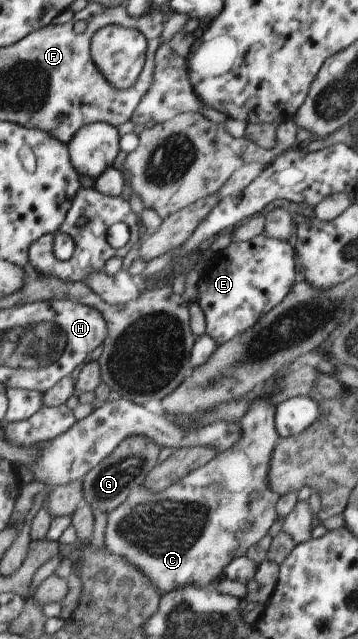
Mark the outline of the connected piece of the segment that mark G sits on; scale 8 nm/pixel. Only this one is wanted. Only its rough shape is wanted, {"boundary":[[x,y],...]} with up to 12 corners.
{"boundary":[[126,438],[83,480],[90,546],[104,548],[109,515],[142,486],[164,447]]}

